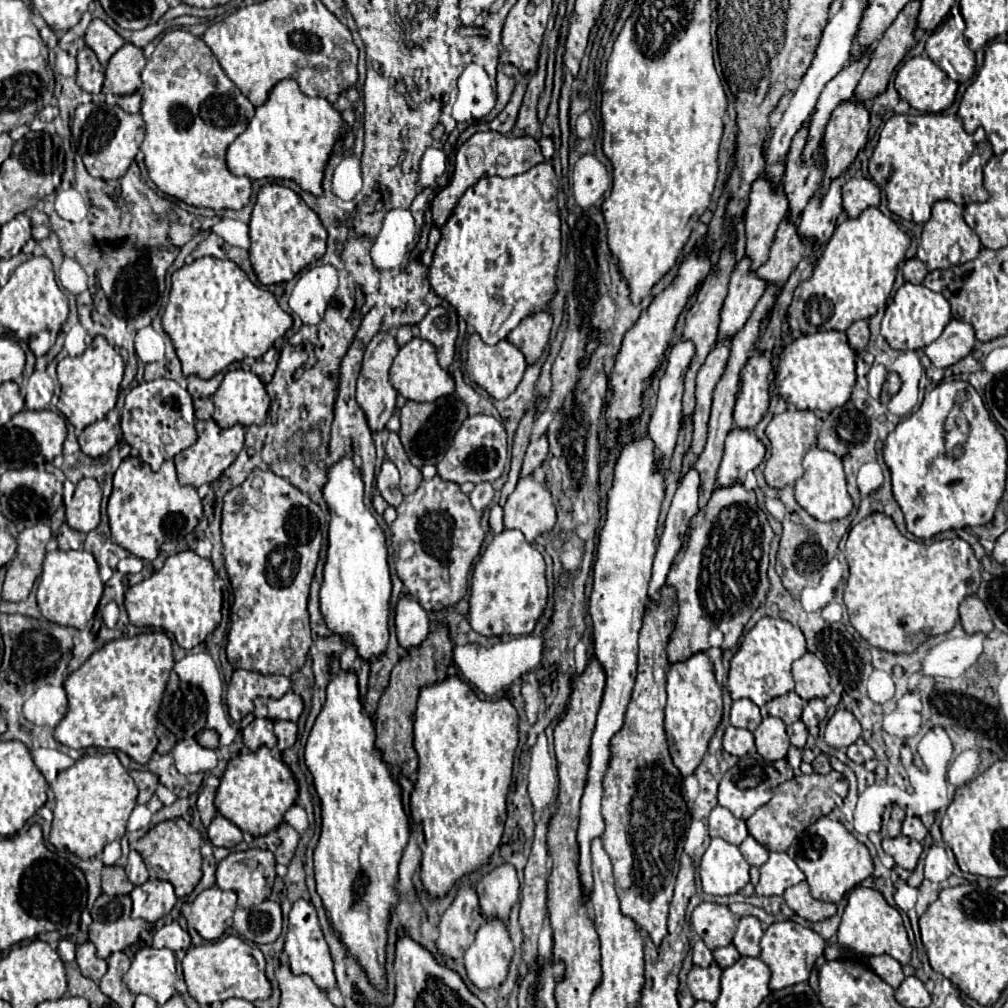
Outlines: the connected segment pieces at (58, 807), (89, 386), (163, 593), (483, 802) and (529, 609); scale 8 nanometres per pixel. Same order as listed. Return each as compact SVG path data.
M114 752L82 756L72 768L60 772L50 789L56 800L50 844L58 850L64 846L68 852L86 860L98 856L108 842L120 840L126 834L126 822L136 806L138 788Z
M96 336L82 356L64 358L58 362L58 380L62 388L56 404L58 410L78 432L84 430L88 424L104 420L106 414L116 406L122 374L124 374L122 356L114 350L114 346L106 342L106 338Z
M192 550L170 556L150 578L134 584L124 600L128 618L134 626L154 626L170 632L180 648L192 650L210 636L222 620L222 590L216 586L212 562Z
M458 676L420 690L414 720L420 766L410 806L424 836L422 884L432 898L446 896L462 876L486 866L500 846L516 746L518 714L508 700L482 702Z
M504 530L494 536L492 544L474 566L470 586L468 622L482 636L526 636L546 610L548 586L544 576L542 554L524 540L520 530Z

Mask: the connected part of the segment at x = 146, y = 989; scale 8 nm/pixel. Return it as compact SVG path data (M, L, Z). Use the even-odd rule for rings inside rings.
M142 948L136 952L132 966L122 980L132 994L146 994L162 1006L172 998L178 980L176 956L168 948Z

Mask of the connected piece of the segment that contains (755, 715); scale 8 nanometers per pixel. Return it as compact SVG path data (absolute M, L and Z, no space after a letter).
M744 698L744 700L736 700L732 704L732 712L730 712L730 718L732 718L732 726L736 728L746 728L750 732L754 732L760 724L760 710L756 704L752 704L752 700Z

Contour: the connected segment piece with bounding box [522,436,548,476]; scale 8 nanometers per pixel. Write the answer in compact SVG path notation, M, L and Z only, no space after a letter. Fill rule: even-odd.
M542 436L538 442L532 442L526 450L526 456L524 456L524 466L522 466L522 476L528 476L532 474L546 458L548 454L548 442L546 438Z

